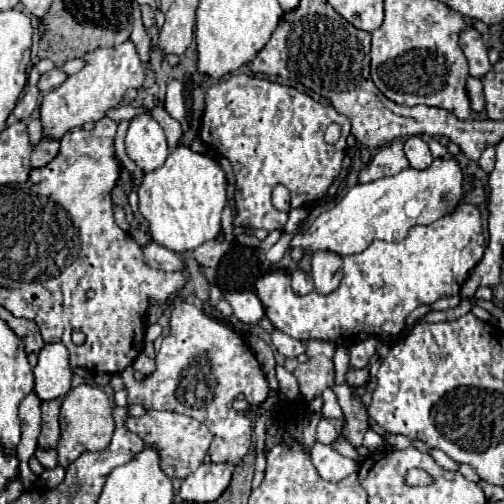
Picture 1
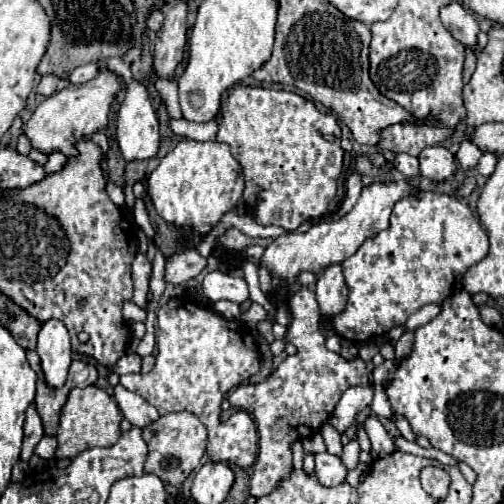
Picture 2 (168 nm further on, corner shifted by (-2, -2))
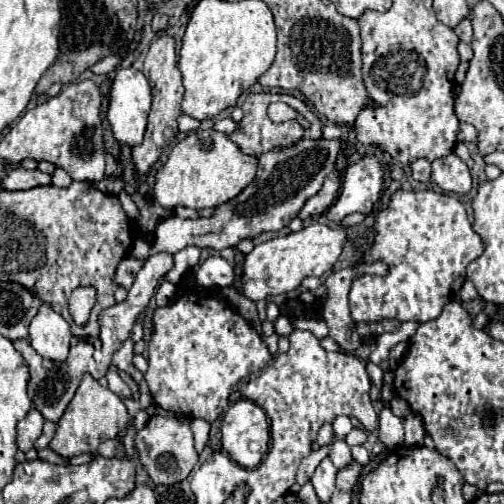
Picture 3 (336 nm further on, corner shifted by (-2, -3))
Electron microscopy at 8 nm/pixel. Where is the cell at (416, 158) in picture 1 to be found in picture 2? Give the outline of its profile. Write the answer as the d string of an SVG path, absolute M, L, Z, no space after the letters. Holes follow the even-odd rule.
M441 145L423 149L419 155L419 163L421 163L421 175L433 181L447 181L457 171L455 155Z

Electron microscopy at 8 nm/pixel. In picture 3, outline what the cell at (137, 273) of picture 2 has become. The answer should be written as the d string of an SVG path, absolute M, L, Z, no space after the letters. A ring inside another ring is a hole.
M127 256L121 260L121 264L117 266L117 272L115 272L115 282L123 288L131 288L131 284L135 282L135 276L139 272L139 268L145 264L145 260L135 260L133 256Z

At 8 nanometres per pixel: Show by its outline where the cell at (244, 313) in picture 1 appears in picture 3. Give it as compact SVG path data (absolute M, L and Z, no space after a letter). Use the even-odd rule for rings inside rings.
M209 256L197 270L197 282L203 288L227 288L233 286L233 268L221 256Z

